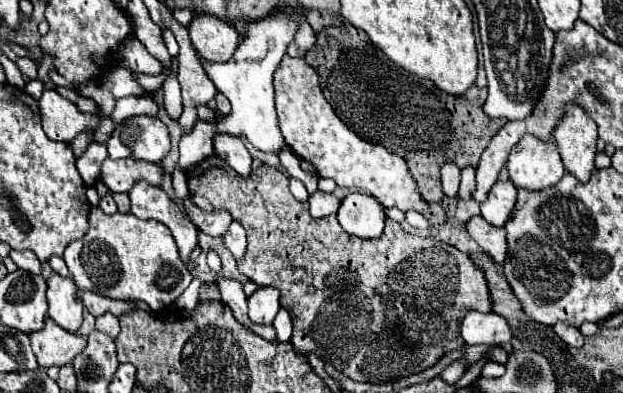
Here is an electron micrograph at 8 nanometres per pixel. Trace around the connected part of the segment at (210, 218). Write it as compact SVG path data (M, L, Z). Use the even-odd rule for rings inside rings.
M191 198L183 200L183 206L185 206L187 216L193 220L193 224L195 224L201 232L205 232L205 234L209 234L209 236L223 236L223 234L227 232L229 224L233 222L233 218L231 218L229 212L225 212L225 210L205 212L205 210L201 210Z

